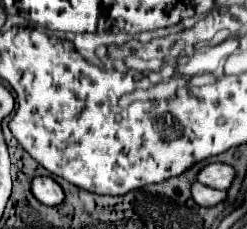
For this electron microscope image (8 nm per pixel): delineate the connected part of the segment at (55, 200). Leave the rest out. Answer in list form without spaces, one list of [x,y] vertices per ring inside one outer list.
[[[46,176],[32,180],[32,192],[46,206],[58,206],[64,202],[64,190],[52,178]]]

